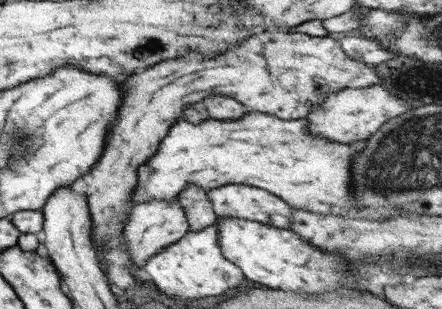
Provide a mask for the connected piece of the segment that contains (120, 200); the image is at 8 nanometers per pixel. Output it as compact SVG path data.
M268 30L254 32L254 36L246 38L238 46L226 49L216 58L204 58L200 54L188 52L182 58L170 59L170 62L160 62L158 66L149 66L139 72L127 75L123 80L121 101L117 108L116 120L105 136L105 146L101 158L81 176L86 186L85 196L91 216L91 238L93 242L103 244L103 260L106 260L105 275L109 282L122 290L133 290L139 286L135 276L141 273L133 272L127 248L123 243L122 231L127 223L131 209L134 187L137 185L137 170L156 152L164 135L170 126L182 120L182 109L187 104L201 102L208 95L219 94L230 97L249 106L256 112L269 114L280 120L297 120L305 116L315 106L322 104L325 98L343 88L366 88L379 83L380 77L372 65L350 60L342 50L339 42L329 37L308 36L303 33L288 33L286 30Z

